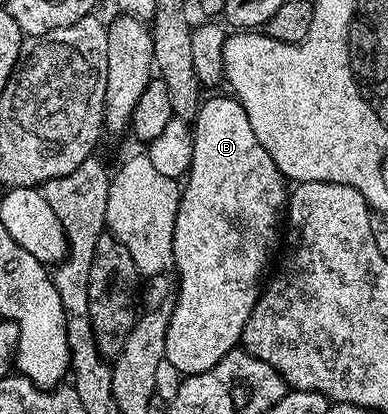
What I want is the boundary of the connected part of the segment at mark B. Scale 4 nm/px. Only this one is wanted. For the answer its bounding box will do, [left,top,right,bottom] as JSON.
[165,94,287,376]

